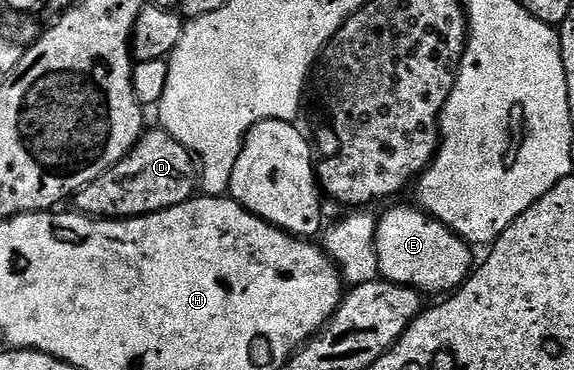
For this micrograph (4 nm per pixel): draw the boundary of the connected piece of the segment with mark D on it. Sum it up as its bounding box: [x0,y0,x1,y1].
[75,127,199,217]

